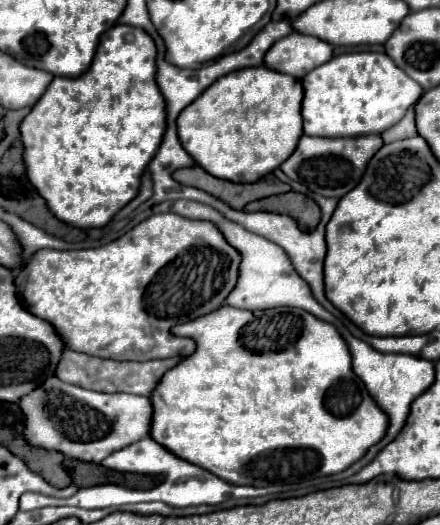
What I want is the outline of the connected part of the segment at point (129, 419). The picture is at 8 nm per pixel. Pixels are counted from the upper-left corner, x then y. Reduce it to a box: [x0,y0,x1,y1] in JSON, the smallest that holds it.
[20,377,152,463]

